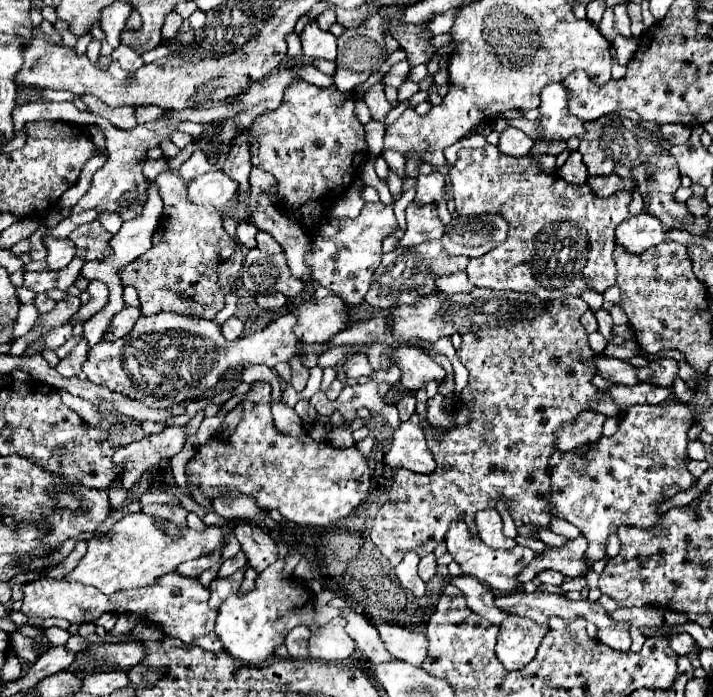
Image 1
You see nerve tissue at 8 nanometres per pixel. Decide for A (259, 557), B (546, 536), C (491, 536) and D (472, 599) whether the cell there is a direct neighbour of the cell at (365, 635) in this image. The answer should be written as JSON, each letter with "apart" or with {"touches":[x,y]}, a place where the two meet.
{"A":"apart","B":"apart","C":"apart","D":"apart"}

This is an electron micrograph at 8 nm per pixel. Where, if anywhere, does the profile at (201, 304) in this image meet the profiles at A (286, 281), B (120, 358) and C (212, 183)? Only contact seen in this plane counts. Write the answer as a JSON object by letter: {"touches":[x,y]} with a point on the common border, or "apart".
{"A":{"touches":[241,268]},"B":{"touches":[178,313]},"C":{"touches":[199,204]}}

